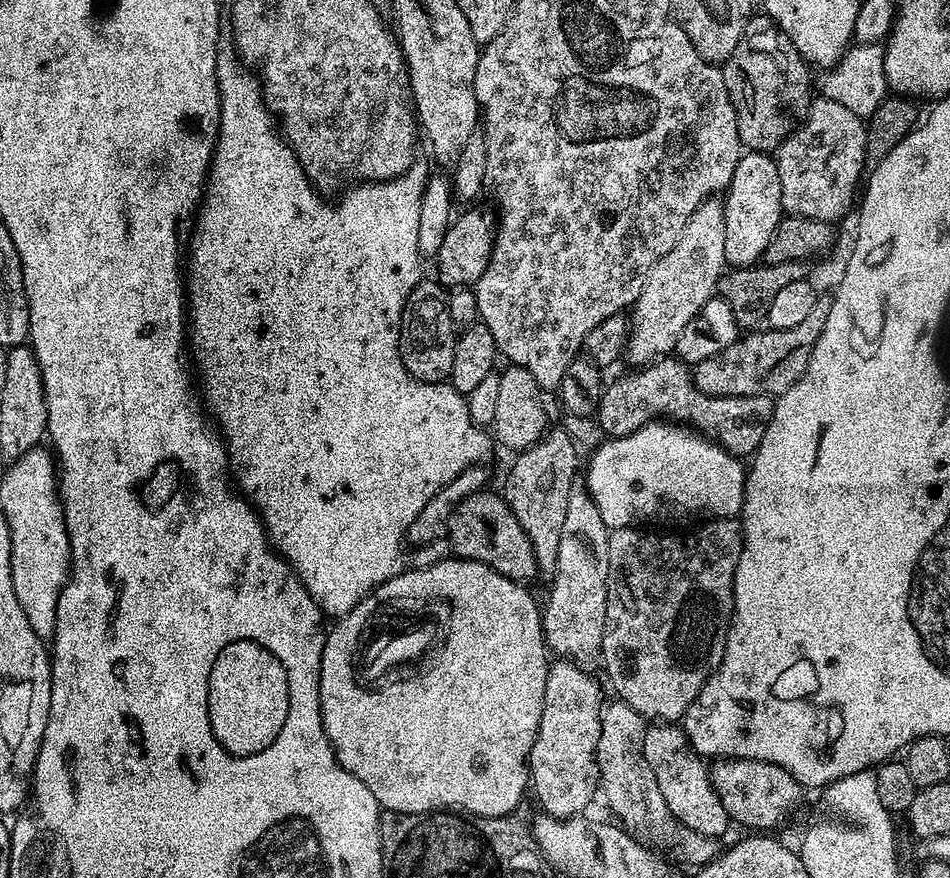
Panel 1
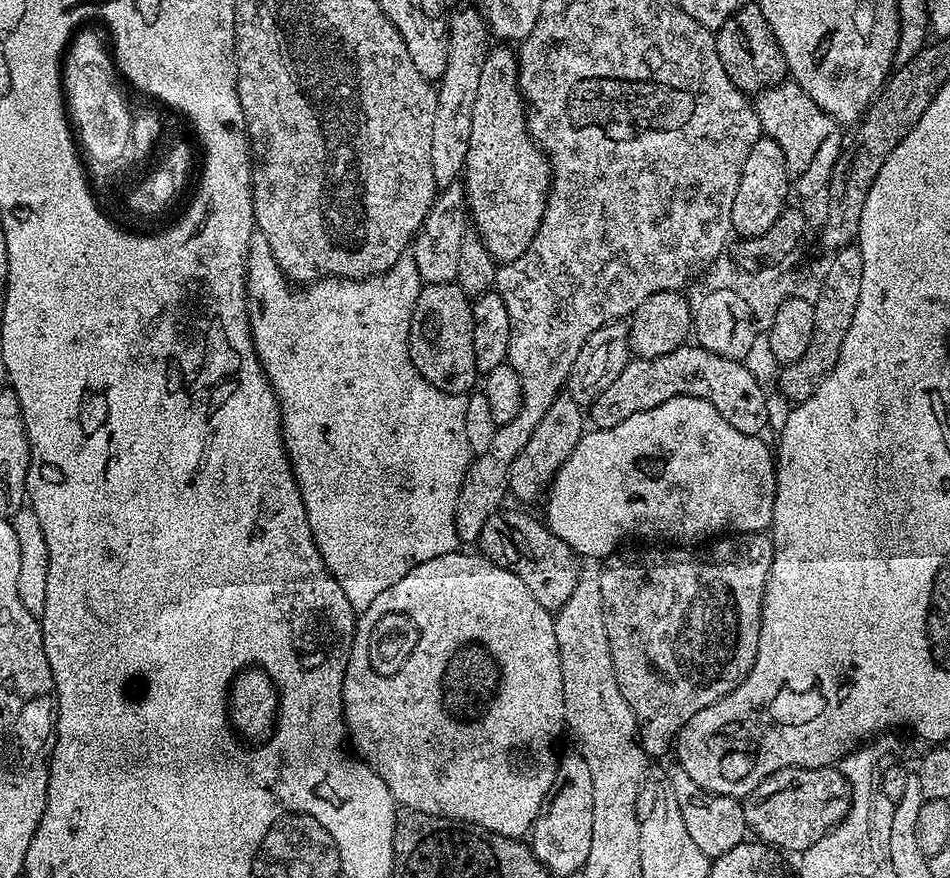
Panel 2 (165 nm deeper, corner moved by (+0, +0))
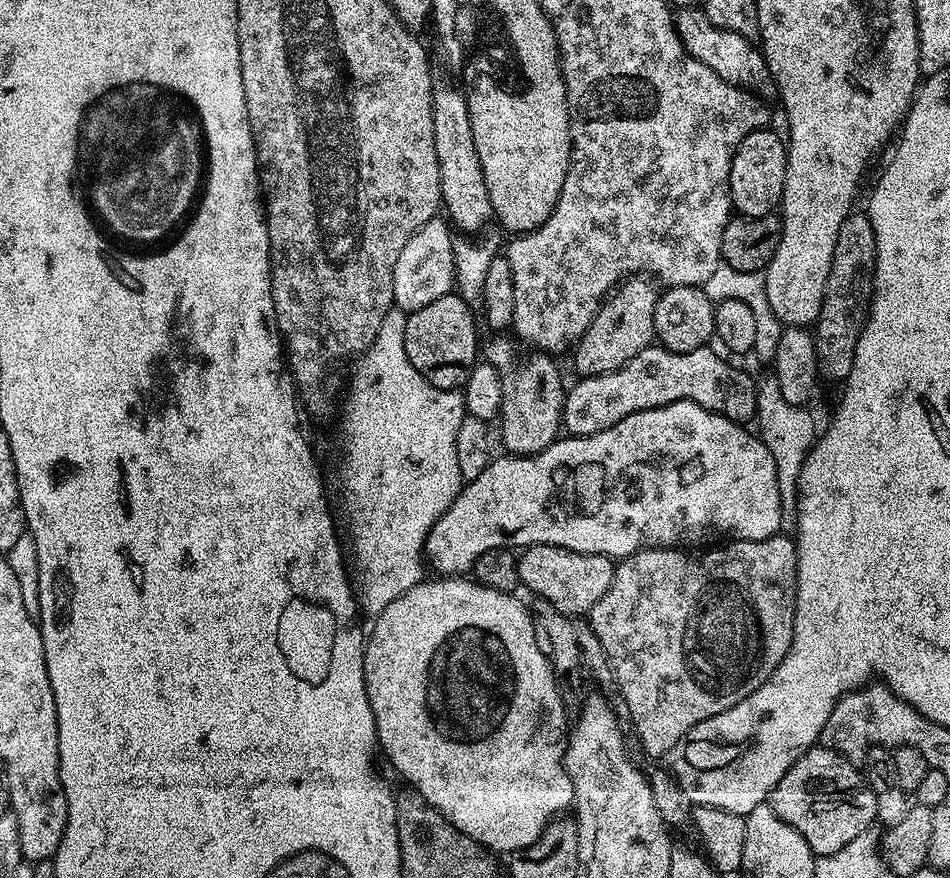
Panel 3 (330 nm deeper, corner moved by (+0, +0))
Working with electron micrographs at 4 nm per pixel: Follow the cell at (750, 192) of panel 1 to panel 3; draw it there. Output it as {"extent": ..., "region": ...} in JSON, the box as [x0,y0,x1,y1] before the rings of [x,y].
{"extent":[730,127,788,216],"region":[[[771,127],[754,130],[736,148],[730,166],[730,194],[732,207],[739,215],[766,216],[777,211],[786,182],[788,149],[781,133],[779,136],[772,131]]]}

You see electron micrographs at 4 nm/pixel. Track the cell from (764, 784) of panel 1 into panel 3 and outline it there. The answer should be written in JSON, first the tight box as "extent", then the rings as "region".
{"extent":[770,746,878,857],"region":[[[821,746],[809,748],[806,754],[782,774],[774,786],[770,803],[782,822],[794,826],[817,857],[838,854],[842,846],[854,842],[858,834],[869,831],[876,820],[878,794],[868,785],[861,769],[846,757]]]}

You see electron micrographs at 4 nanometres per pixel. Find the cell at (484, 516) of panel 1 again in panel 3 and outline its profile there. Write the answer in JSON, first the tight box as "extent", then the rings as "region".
{"extent":[516,544,616,618],"region":[[[534,544],[519,553],[516,569],[520,575],[519,583],[525,584],[533,592],[533,597],[552,604],[554,610],[558,610],[564,616],[580,618],[596,605],[602,594],[606,594],[614,578],[616,564],[611,556]]]}

